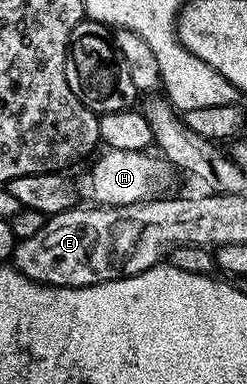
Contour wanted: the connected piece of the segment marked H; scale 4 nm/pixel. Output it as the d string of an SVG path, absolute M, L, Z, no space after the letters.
M107 149L78 180L78 192L86 198L85 201L95 205L127 206L132 203L153 201L161 197L172 184L174 168L170 163L156 154L145 151L122 152L119 149Z

